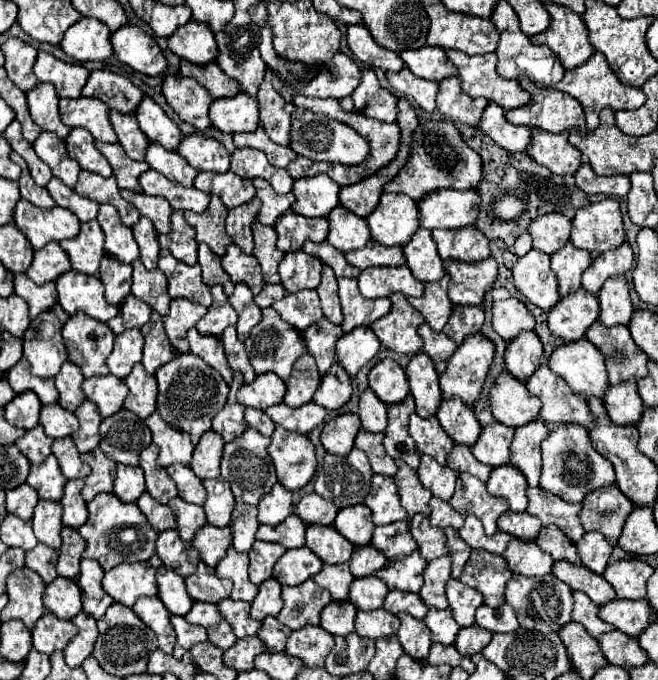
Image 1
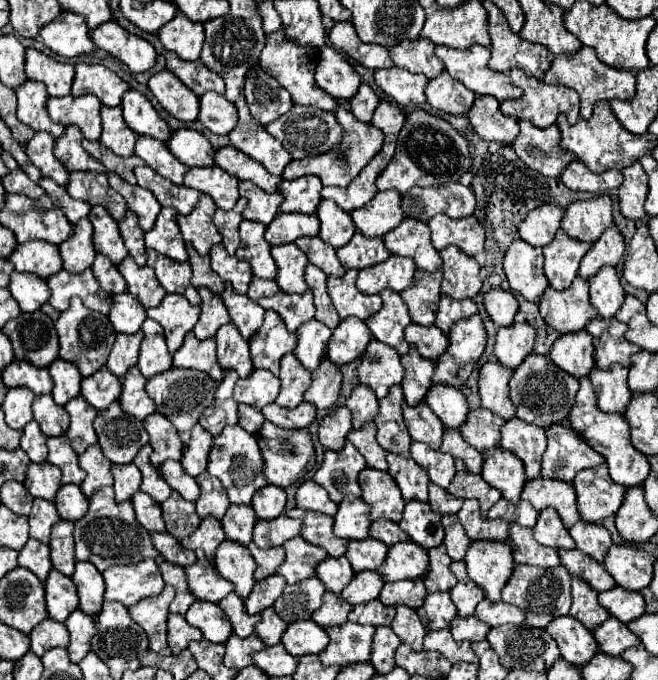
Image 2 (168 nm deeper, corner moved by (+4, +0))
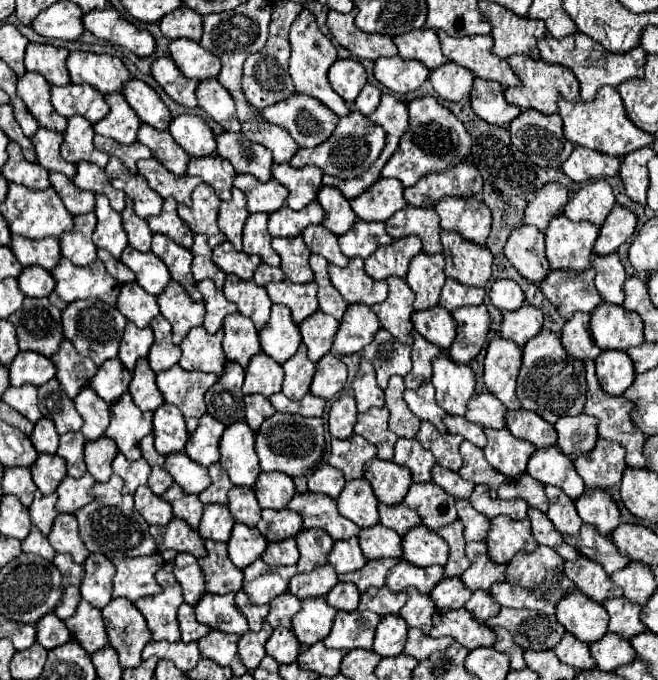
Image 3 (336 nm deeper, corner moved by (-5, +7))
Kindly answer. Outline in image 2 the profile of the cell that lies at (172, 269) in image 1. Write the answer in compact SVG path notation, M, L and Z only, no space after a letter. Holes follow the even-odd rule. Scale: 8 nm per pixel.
M147 249L147 265L155 269L159 283L165 287L167 293L179 293L189 299L191 305L199 305L201 297L197 289L191 285L191 265L173 261L153 249Z

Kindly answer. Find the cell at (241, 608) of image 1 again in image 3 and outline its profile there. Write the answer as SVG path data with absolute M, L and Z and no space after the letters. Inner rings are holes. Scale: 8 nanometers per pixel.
M240 590L240 592L236 592L236 606L240 608L240 612L248 618L248 624L250 624L250 630L260 630L260 626L262 626L262 622L264 622L264 618L268 616L268 606L264 604L264 606L256 606L256 604L252 604L250 600L248 600L248 596Z

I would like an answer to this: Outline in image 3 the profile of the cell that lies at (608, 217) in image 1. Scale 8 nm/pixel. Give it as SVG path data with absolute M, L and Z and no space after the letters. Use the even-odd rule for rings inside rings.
M606 180L584 184L564 206L564 216L574 222L588 220L596 226L602 226L608 214L612 212L616 200L610 184Z

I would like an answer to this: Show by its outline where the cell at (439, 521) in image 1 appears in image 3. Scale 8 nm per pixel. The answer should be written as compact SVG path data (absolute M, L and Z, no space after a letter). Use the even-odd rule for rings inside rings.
M436 464L432 468L432 480L446 490L446 494L454 496L454 498L470 498L472 490L474 490L474 484L468 482L468 480L462 480L456 472L450 472L450 470L444 470L440 464Z

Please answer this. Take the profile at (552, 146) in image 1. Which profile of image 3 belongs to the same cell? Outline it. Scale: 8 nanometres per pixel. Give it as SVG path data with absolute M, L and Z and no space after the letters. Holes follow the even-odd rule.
M532 108L522 110L520 116L510 122L510 138L532 162L550 168L560 168L574 150L574 144L562 134L562 118L558 114L546 116Z

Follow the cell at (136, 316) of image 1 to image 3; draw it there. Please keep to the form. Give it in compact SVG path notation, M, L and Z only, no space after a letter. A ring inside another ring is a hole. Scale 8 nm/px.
M136 282L122 284L122 292L118 296L116 308L130 322L134 322L140 328L146 328L150 324L150 320L160 314L158 312L158 300L156 300L156 296L152 296L146 290L142 290L140 286L136 286Z

